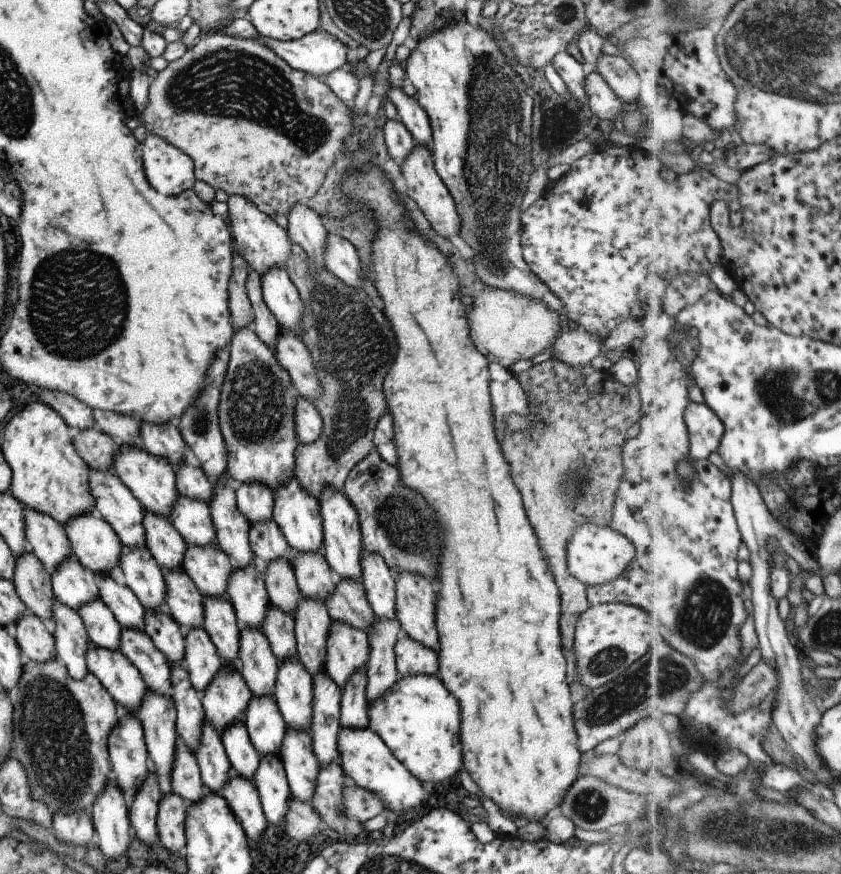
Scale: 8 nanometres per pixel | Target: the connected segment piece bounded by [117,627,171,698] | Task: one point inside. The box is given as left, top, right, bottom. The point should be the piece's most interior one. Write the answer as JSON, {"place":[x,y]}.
{"place":[139,649]}

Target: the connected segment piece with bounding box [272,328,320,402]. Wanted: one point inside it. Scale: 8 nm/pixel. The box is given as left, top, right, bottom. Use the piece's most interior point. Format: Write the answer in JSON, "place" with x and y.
{"place":[290,352]}

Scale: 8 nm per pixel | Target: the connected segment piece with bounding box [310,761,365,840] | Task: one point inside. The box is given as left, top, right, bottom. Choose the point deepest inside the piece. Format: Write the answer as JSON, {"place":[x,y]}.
{"place":[325,800]}

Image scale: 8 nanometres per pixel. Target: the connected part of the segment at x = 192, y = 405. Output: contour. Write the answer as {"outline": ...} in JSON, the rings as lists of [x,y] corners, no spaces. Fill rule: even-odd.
{"outline":[[[219,349],[215,351],[214,357],[205,369],[205,378],[203,378],[203,388],[201,392],[184,408],[181,416],[177,418],[176,425],[184,443],[189,446],[195,458],[200,462],[200,469],[206,474],[212,482],[218,479],[226,468],[227,452],[225,443],[219,430],[218,416],[216,408],[220,395],[220,388],[226,373],[228,363],[228,349]]]}

